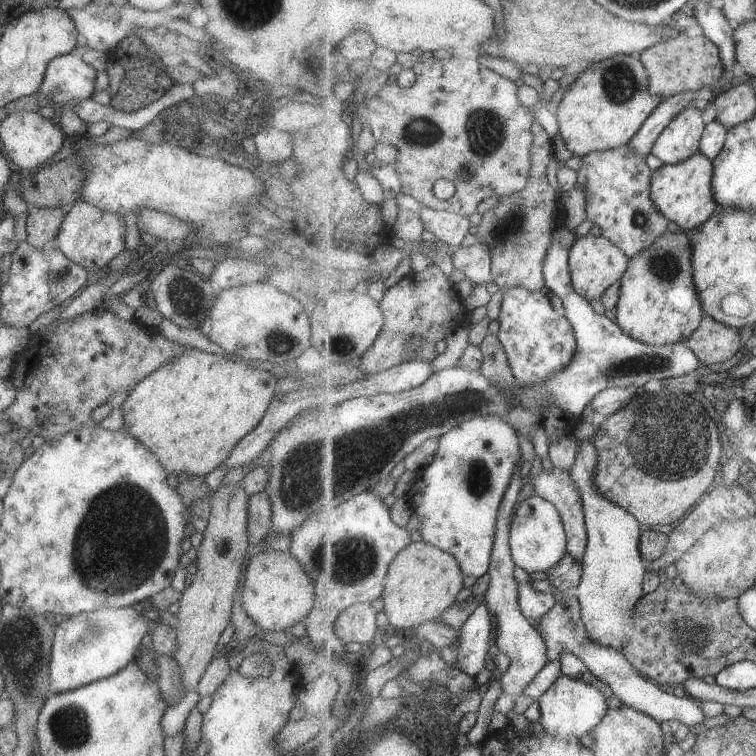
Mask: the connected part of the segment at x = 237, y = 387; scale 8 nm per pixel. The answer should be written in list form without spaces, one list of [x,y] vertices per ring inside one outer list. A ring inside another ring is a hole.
[[[189,346],[187,351],[184,351],[176,359],[163,364],[159,369],[151,372],[144,380],[141,380],[132,390],[127,394],[121,406],[121,413],[123,414],[122,432],[133,436],[138,442],[141,442],[150,452],[153,452],[164,467],[167,473],[174,472],[174,474],[187,474],[189,477],[205,477],[213,470],[220,467],[225,459],[230,456],[230,453],[235,449],[235,446],[247,435],[253,428],[260,424],[262,417],[266,414],[267,408],[271,403],[272,397],[278,392],[279,382],[272,371],[256,370],[248,365],[248,362],[233,358],[232,356],[222,356],[210,354],[207,352],[200,352],[198,348]]]

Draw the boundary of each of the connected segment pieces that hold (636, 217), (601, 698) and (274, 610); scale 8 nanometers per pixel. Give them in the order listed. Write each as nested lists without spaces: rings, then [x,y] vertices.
[[[628,145],[617,148],[610,149],[609,151],[596,151],[588,156],[583,157],[583,167],[579,170],[579,184],[583,186],[583,189],[589,194],[588,198],[588,220],[592,221],[594,226],[598,225],[603,230],[602,236],[609,238],[612,242],[615,242],[624,252],[630,257],[635,257],[637,254],[643,252],[647,248],[650,248],[650,245],[654,245],[660,237],[663,237],[668,233],[668,226],[670,226],[670,219],[660,210],[660,207],[656,204],[655,198],[652,196],[652,181],[655,171],[650,170],[648,162],[644,157],[636,155]]]
[[[562,675],[551,687],[546,694],[540,699],[542,717],[540,721],[548,730],[556,731],[561,737],[579,739],[592,732],[607,715],[608,698],[607,692],[602,692],[596,682],[582,679],[582,676]]]
[[[266,546],[258,549],[257,553],[249,556],[246,561],[242,585],[243,609],[260,626],[259,632],[262,634],[269,630],[293,629],[299,631],[303,618],[308,616],[315,601],[315,584],[289,550],[279,551]]]

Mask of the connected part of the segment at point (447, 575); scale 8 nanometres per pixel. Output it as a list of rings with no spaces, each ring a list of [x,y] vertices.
[[[426,540],[412,543],[396,558],[396,566],[391,566],[382,596],[390,624],[404,630],[442,619],[464,590],[465,575],[456,555]]]

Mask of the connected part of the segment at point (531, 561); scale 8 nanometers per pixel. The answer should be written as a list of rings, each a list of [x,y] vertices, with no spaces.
[[[540,495],[526,499],[517,510],[511,528],[511,545],[518,566],[529,573],[548,573],[569,553],[569,536],[563,514],[556,503]]]

